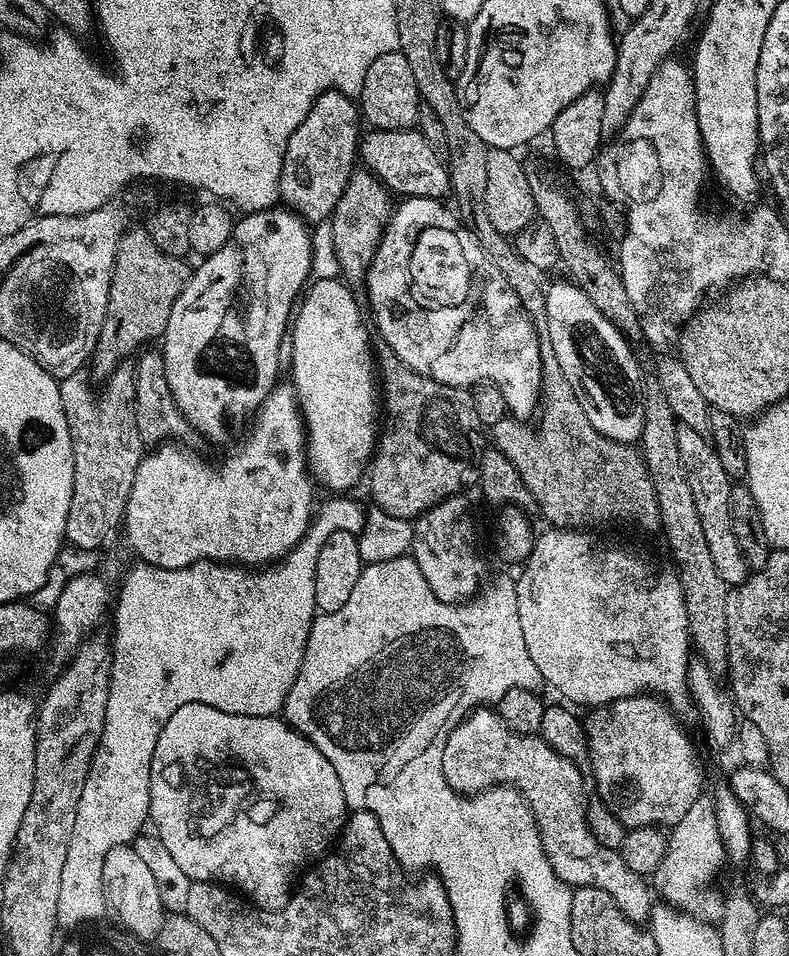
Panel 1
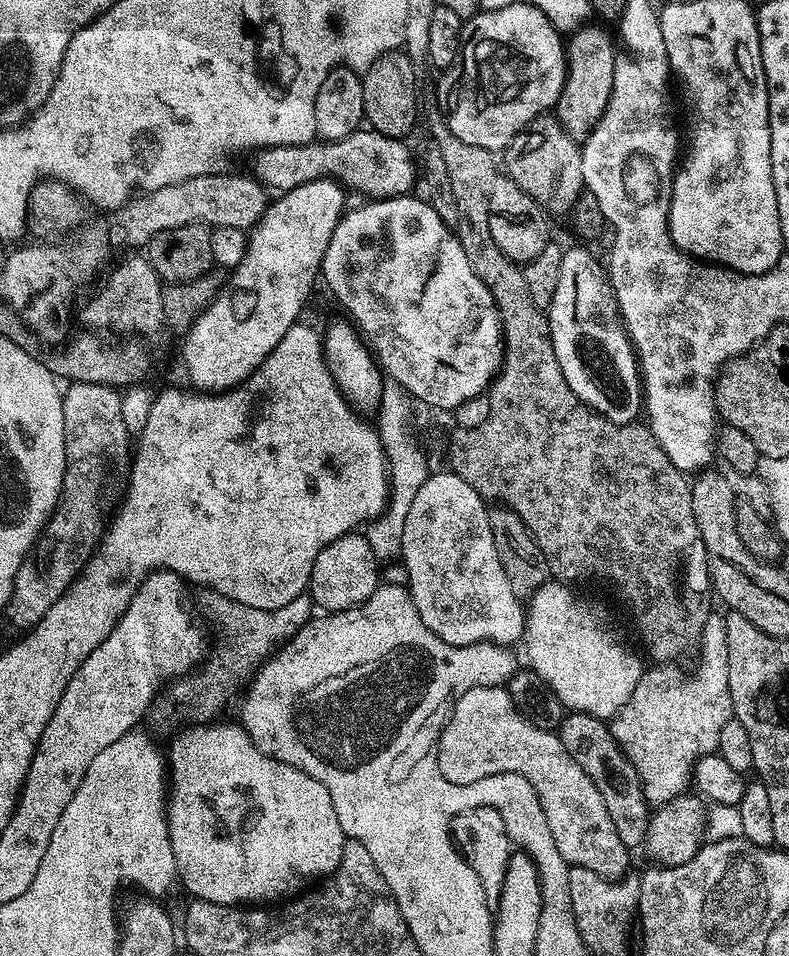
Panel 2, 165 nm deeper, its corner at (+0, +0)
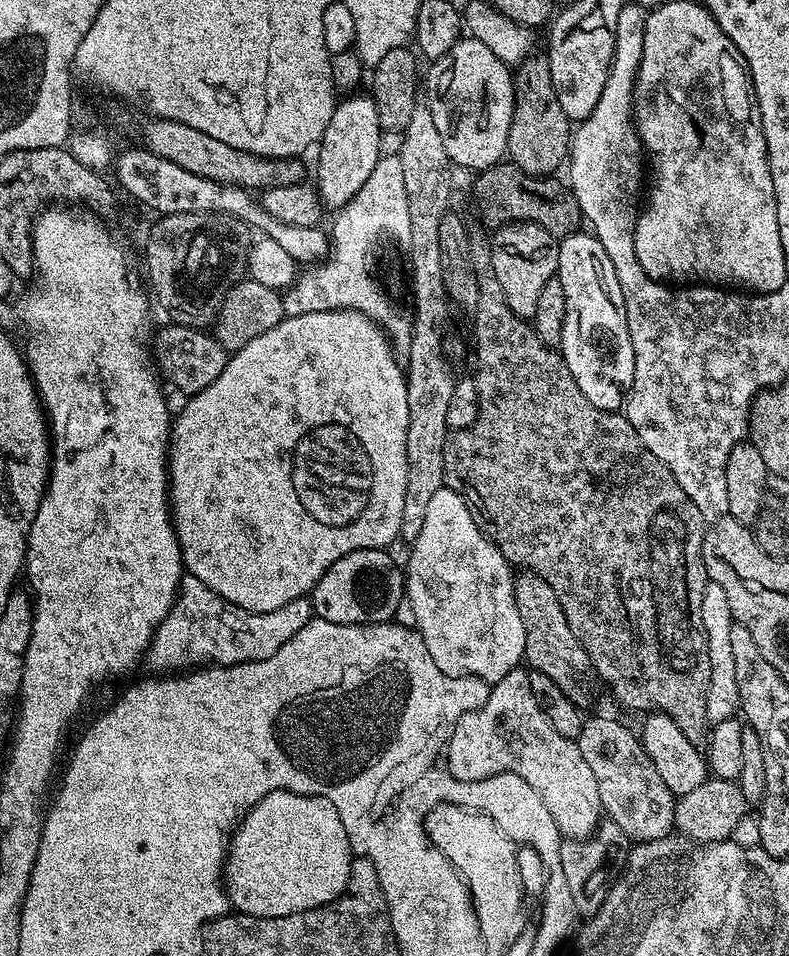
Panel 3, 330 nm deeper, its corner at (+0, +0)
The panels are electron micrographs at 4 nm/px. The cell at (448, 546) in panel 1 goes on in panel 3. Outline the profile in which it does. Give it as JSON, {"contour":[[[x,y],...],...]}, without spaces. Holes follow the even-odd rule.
{"contour":[[[447,486],[440,488],[427,504],[422,530],[419,531],[416,540],[411,541],[410,548],[412,548],[412,553],[408,556],[408,568],[406,564],[406,604],[407,607],[412,607],[412,616],[416,619],[414,627],[426,642],[426,650],[430,650],[430,658],[434,658],[434,666],[438,666],[438,670],[451,676],[477,676],[485,680],[489,686],[506,678],[506,674],[510,674],[510,670],[521,667],[526,646],[526,630],[522,630],[522,617],[518,614],[518,606],[514,602],[514,568],[500,553],[496,543],[484,533],[483,527],[478,523],[470,505]]]}

